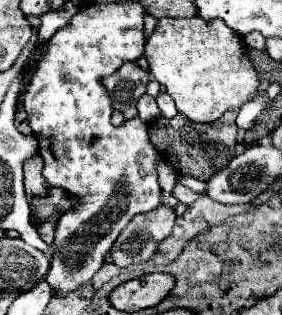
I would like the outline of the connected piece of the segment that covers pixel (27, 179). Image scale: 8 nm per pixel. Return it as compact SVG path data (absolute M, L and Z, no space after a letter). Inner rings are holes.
M40 155L38 157L30 157L24 163L24 187L26 187L26 195L28 195L30 203L34 199L38 199L38 197L46 197L48 195L50 185L46 183L46 179L42 175L42 169L44 169L44 159Z

